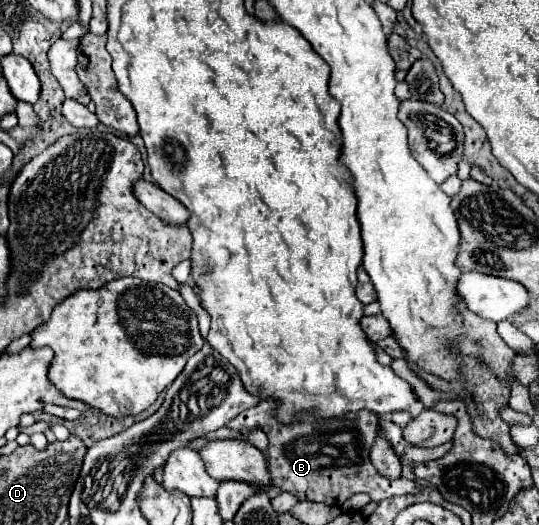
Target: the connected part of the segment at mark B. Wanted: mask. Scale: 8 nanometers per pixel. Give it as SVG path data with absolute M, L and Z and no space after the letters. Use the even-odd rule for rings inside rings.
M262 399L256 407L246 409L228 427L246 433L250 429L262 429L268 435L268 471L272 485L298 495L300 501L318 501L332 507L340 507L354 493L368 493L372 501L382 501L394 495L406 495L416 491L418 483L404 479L382 479L370 463L370 449L378 435L378 415L364 409L342 417L320 419L314 411L306 411L308 419L294 419L292 423L280 423L276 419L276 399Z

